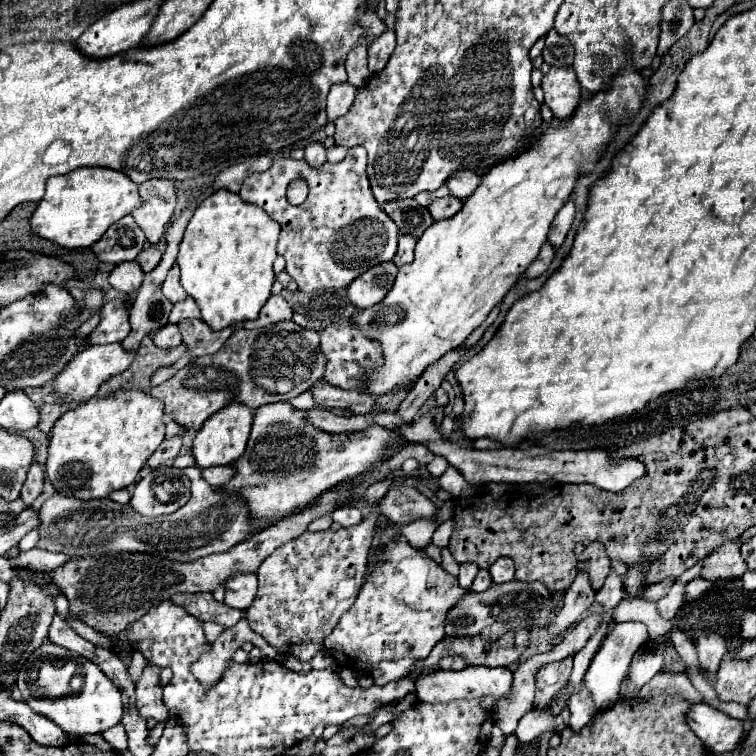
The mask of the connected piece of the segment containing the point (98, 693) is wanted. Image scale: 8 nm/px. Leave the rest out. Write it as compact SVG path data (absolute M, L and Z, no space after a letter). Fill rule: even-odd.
M80 658L80 662L84 666L84 684L82 684L80 692L60 696L60 698L30 698L28 700L28 706L34 712L46 716L54 724L58 724L62 730L68 730L72 736L104 732L104 730L112 728L114 724L118 724L122 718L122 712L124 712L122 696L120 696L118 688L104 676L104 672L90 660Z

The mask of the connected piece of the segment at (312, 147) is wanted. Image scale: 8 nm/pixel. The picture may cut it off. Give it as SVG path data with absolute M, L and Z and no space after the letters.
M312 142L306 146L306 156L304 160L312 166L312 168L320 168L326 162L326 148L320 142Z

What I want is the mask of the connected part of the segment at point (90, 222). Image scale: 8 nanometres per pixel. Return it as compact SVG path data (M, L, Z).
M86 166L64 176L54 176L46 182L46 194L38 202L30 226L32 232L52 240L64 248L88 248L102 238L110 224L140 208L138 184L122 172L100 166Z

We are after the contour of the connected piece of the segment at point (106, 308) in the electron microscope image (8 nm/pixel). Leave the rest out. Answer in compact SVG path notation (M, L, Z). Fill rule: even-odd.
M110 300L100 310L100 324L88 336L86 344L108 344L108 342L122 342L130 332L128 312L124 308L124 300Z

